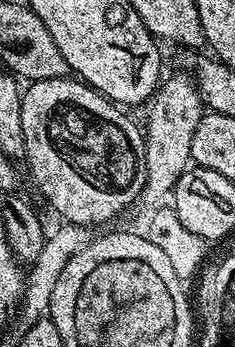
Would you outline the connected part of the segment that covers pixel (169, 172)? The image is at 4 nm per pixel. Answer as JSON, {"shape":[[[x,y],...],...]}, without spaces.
{"shape":[[[168,75],[162,81],[161,87],[156,91],[150,101],[151,113],[147,116],[147,128],[145,124],[145,186],[138,198],[140,205],[144,204],[148,210],[162,205],[163,200],[172,195],[175,183],[186,172],[191,159],[191,143],[193,142],[193,130],[197,130],[197,122],[201,122],[205,111],[203,99],[199,96],[199,89],[195,81],[188,76]]]}

